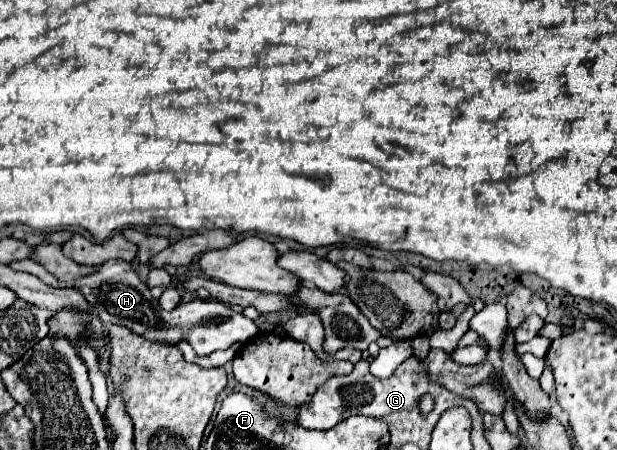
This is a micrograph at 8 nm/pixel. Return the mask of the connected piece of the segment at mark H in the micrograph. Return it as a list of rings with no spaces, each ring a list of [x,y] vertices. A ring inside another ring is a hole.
[[[112,259],[104,263],[96,273],[82,277],[74,283],[78,291],[88,297],[88,303],[96,307],[100,319],[108,325],[126,325],[138,335],[144,335],[150,341],[162,341],[162,343],[178,343],[180,339],[186,339],[198,355],[210,355],[218,349],[228,349],[234,343],[248,343],[260,329],[254,321],[244,317],[242,313],[232,311],[228,305],[220,301],[204,301],[194,299],[190,303],[178,305],[172,311],[164,311],[156,299],[150,299],[150,289],[146,283],[140,281],[136,271],[128,261]]]

